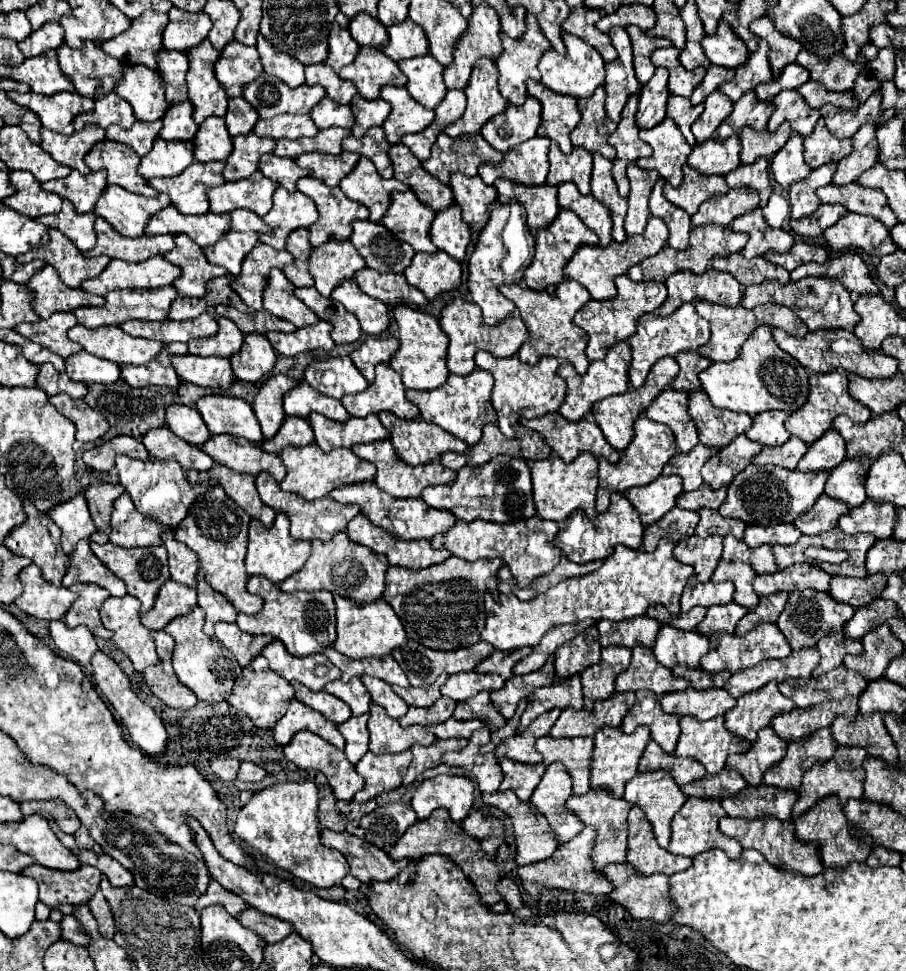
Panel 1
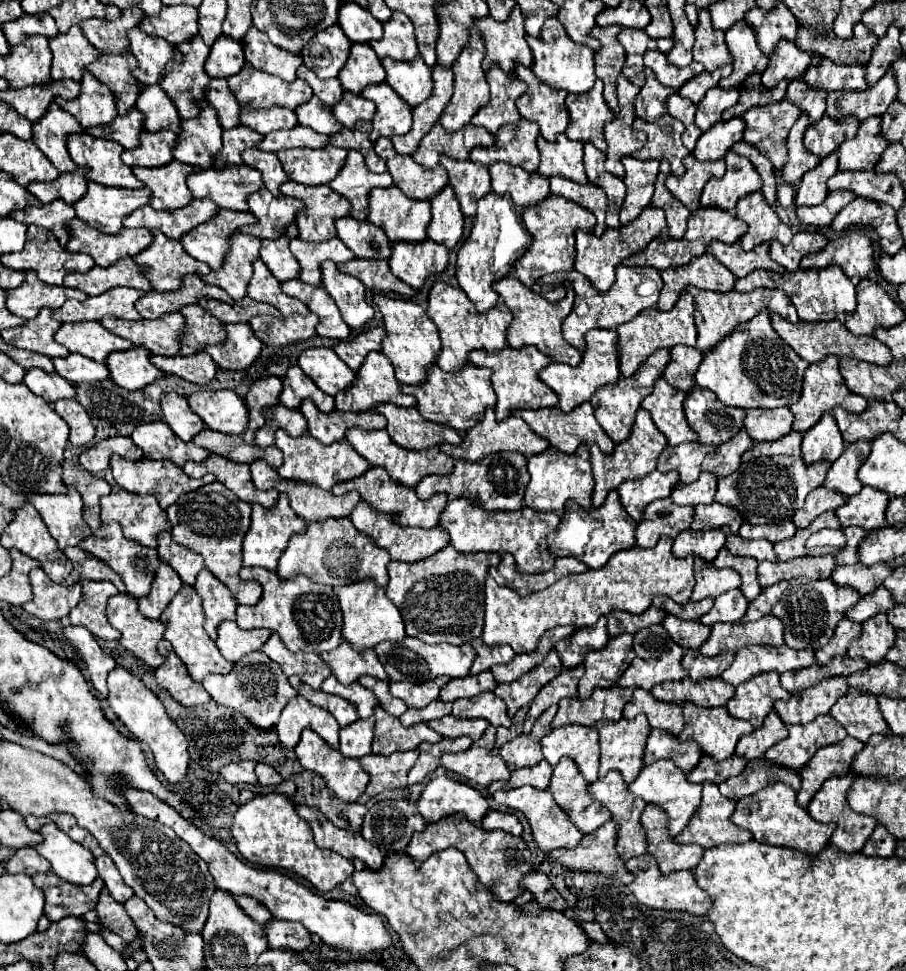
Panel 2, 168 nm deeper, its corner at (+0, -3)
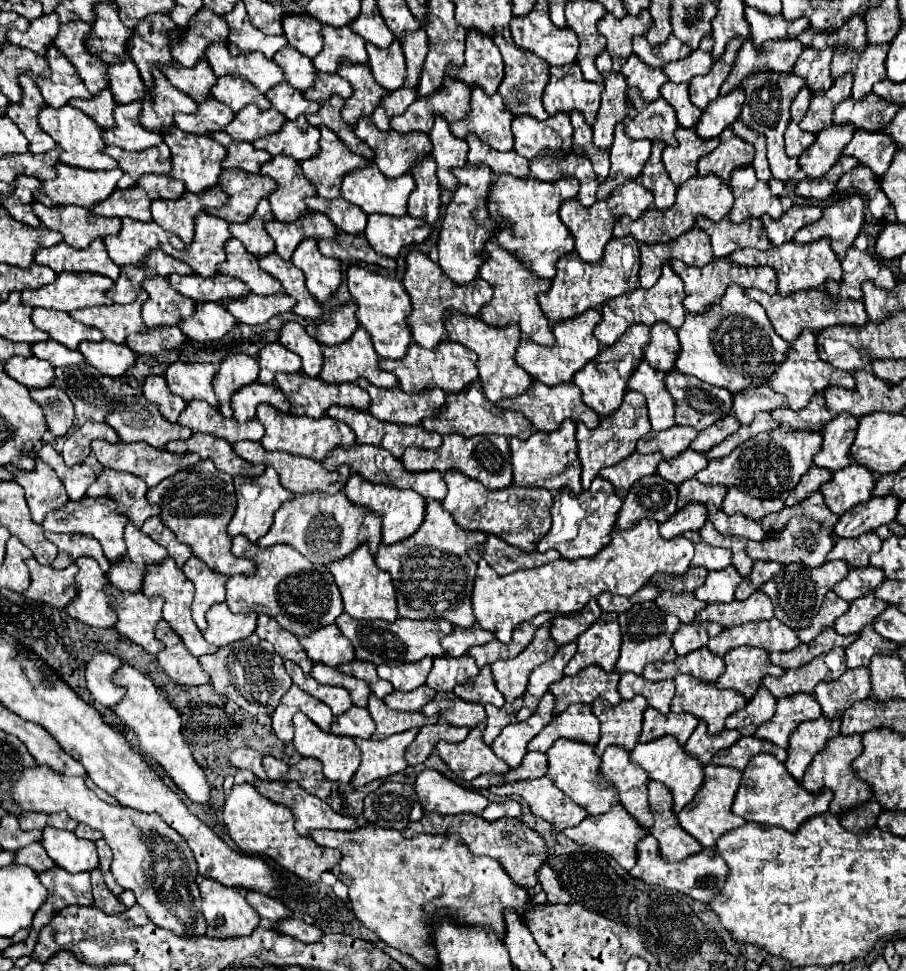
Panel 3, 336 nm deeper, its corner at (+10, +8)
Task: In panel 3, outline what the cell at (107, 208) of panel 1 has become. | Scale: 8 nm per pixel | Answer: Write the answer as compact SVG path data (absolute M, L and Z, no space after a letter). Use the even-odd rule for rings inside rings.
M57 164L57 178L45 180L43 190L35 198L45 206L81 206L93 210L95 204L105 200L123 176L121 168L115 170L83 170L67 164Z

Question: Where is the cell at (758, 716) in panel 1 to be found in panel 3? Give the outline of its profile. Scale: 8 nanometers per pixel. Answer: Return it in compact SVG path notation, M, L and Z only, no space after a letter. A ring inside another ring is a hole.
M733 648L725 658L725 674L717 680L719 690L735 690L751 700L765 676L781 676L785 670L769 662L769 654L761 648Z

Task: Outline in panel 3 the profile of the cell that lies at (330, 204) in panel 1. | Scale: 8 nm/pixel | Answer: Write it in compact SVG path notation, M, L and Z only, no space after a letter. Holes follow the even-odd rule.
M291 156L271 158L263 164L261 174L277 182L277 190L269 196L269 202L279 222L295 222L309 212L305 198L317 196L317 192L313 184L301 176L301 168Z

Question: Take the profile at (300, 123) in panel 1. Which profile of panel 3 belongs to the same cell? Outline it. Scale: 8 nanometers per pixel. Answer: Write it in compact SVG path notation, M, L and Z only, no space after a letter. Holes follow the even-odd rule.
M235 76L219 78L217 84L213 86L213 98L227 104L233 112L239 112L247 104L255 104L261 110L267 110L271 106L263 92L257 92L257 88L253 88L253 84L239 80Z

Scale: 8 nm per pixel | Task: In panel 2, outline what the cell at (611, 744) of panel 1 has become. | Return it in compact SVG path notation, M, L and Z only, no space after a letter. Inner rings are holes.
M645 715L635 719L607 721L601 719L597 725L601 737L601 767L599 777L605 777L609 771L619 771L627 783L643 769L643 749L651 733L651 725Z

